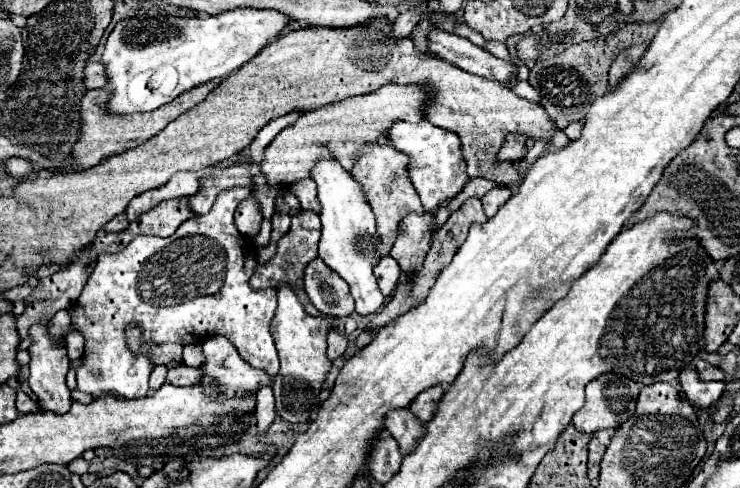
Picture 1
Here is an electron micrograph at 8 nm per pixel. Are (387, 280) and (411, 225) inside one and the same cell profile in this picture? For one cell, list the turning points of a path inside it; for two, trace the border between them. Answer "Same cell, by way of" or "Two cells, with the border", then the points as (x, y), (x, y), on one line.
Two cells, with the border (390, 253), (396, 259), (396, 262), (398, 262), (400, 268), (402, 269), (401, 279)

